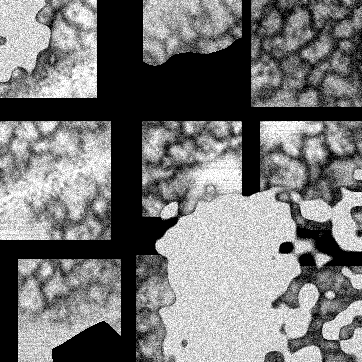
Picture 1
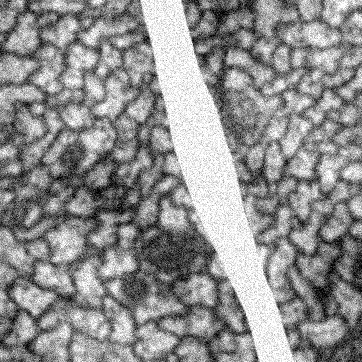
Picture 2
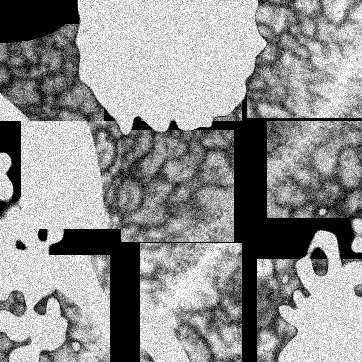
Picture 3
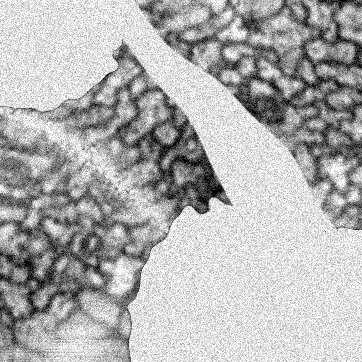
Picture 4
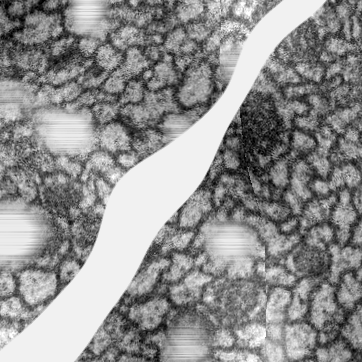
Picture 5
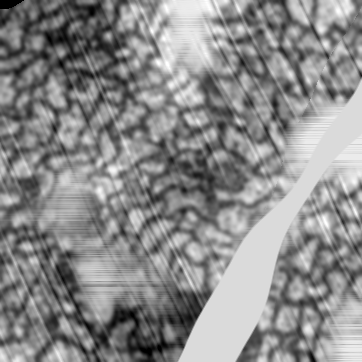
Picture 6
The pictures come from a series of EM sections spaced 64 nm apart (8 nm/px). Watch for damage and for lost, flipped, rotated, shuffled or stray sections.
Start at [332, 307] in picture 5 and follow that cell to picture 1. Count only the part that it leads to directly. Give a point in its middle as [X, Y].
[340, 140]

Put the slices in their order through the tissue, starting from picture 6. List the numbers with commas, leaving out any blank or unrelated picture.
6, 4, 3, 2, 1, 5

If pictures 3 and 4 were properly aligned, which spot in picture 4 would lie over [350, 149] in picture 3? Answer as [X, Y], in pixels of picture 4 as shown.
[304, 146]

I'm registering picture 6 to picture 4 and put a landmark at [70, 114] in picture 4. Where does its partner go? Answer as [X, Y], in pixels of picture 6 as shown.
[61, 154]

